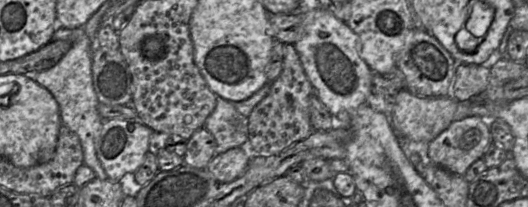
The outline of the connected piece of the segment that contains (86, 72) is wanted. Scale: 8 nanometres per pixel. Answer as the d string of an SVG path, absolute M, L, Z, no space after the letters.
M57 17L54 23L54 29L55 32L51 41L68 41L71 43L70 50L52 68L45 71L28 72L25 75L51 92L59 105L62 124L76 133L80 139L84 164L96 173L97 178L107 179L107 173L96 153L96 141L101 133L104 120L98 111L99 100L93 85L92 43L83 27L75 29L65 28L61 25Z

